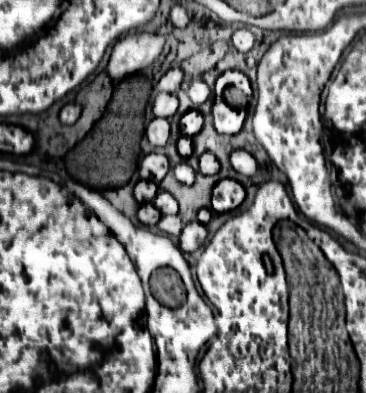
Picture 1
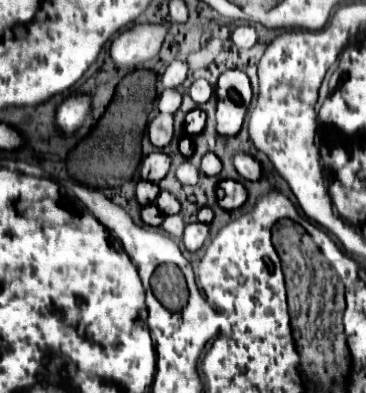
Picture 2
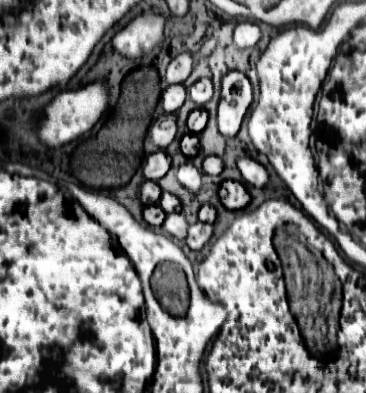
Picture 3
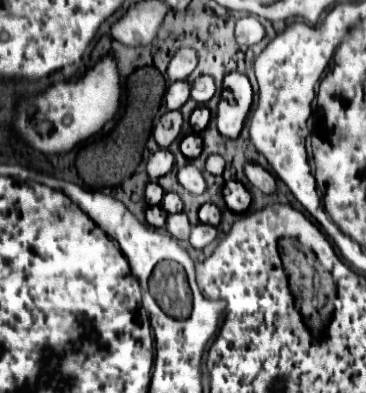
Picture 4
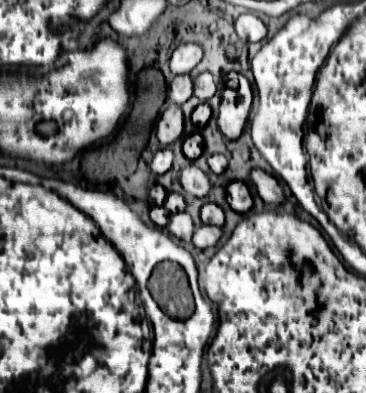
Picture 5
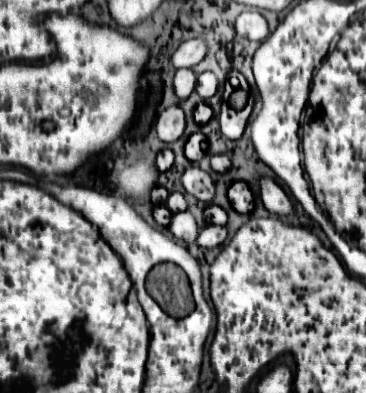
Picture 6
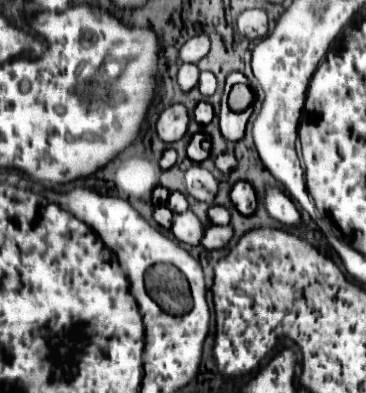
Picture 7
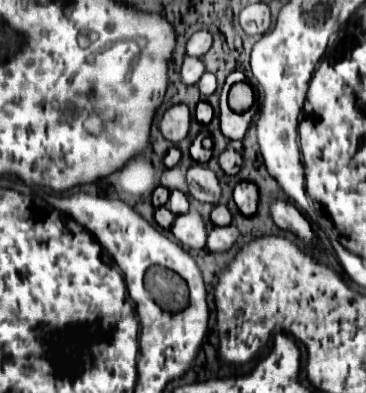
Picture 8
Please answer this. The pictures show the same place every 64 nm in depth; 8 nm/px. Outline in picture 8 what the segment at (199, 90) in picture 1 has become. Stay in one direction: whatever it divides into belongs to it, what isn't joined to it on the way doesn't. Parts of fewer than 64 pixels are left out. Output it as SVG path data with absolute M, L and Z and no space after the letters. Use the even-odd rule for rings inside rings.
M206 72L206 74L200 78L198 88L200 88L200 92L202 92L204 96L210 96L210 94L216 90L216 76L210 74L210 72Z

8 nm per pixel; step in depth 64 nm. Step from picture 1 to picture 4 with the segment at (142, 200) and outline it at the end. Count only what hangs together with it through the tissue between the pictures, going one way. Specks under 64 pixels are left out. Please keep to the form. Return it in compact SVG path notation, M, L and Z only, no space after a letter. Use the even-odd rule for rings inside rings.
M150 182L146 186L146 202L150 206L154 206L154 204L158 206L162 202L162 196L164 196L164 190L162 190L162 186L158 182Z

